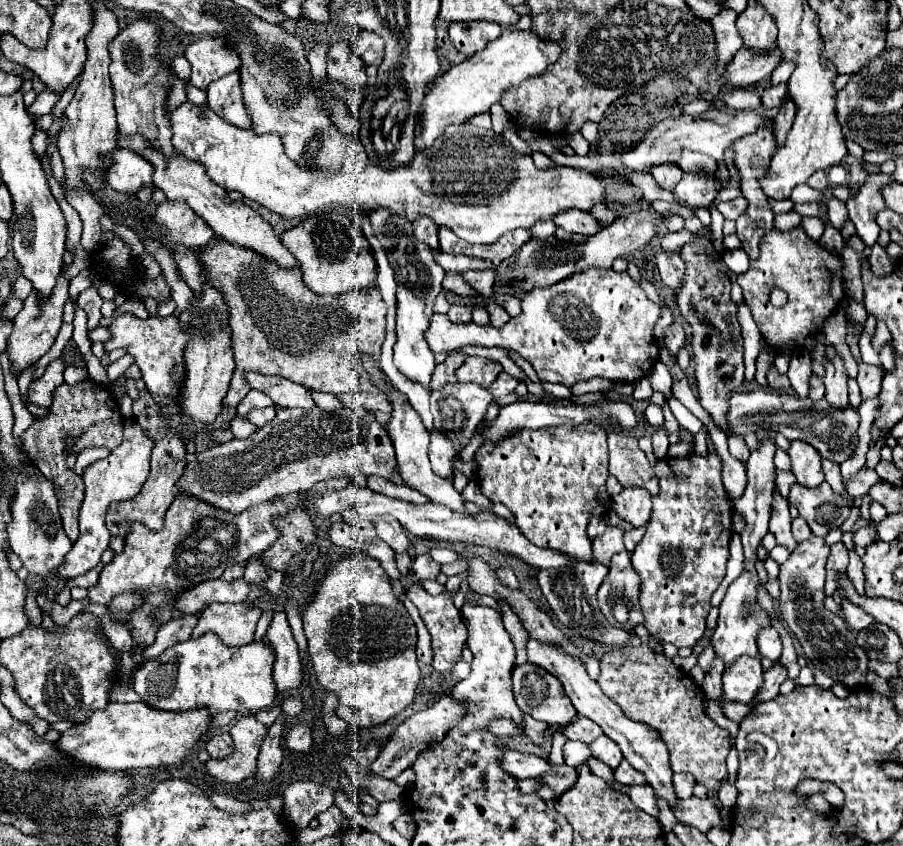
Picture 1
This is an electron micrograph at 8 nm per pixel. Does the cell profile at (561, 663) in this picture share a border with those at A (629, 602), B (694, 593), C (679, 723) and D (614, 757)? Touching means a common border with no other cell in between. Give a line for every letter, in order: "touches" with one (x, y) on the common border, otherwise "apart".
A: apart
B: apart
C: touches (640, 721)
D: touches (615, 742)

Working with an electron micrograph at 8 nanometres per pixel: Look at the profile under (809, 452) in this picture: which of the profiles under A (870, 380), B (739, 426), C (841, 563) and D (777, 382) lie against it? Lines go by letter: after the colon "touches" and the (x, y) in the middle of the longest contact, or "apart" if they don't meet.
A: apart
B: touches (811, 446)
C: apart
D: apart

